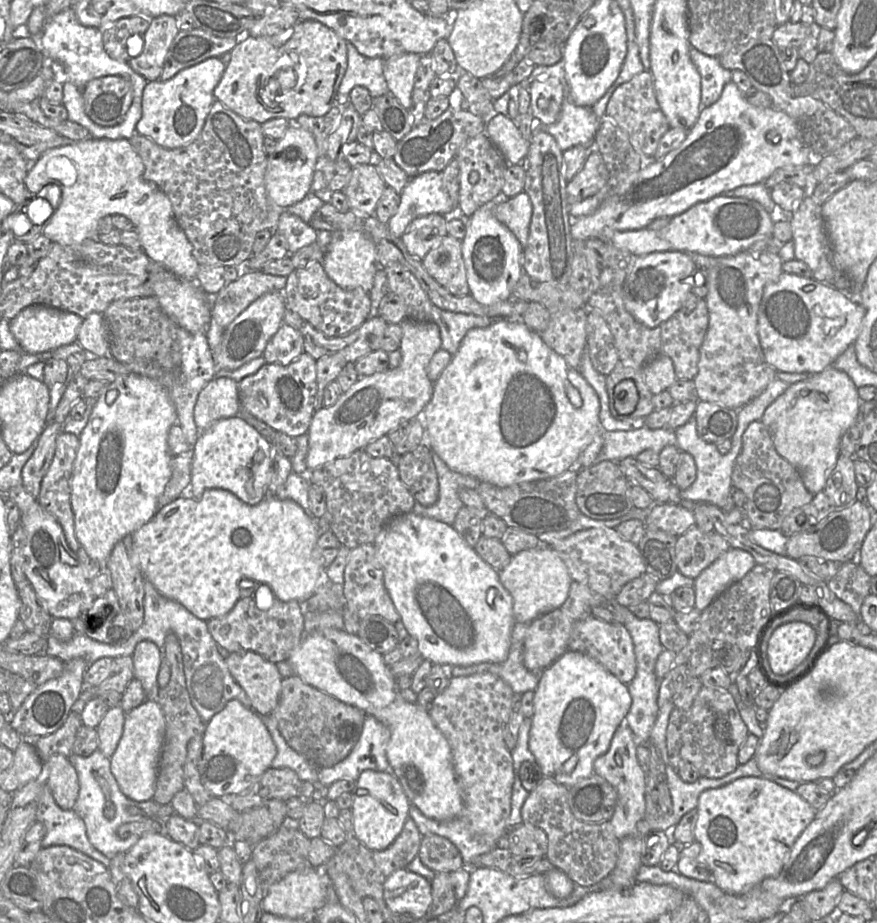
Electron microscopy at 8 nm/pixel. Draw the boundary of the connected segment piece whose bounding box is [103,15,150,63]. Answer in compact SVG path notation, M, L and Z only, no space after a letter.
M135 15L124 17L103 29L103 45L107 54L116 60L127 62L132 58L127 49L127 40L133 34L144 36L150 19Z

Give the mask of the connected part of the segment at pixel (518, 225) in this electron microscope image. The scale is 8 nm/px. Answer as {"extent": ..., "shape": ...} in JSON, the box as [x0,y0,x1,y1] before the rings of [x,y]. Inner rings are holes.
{"extent":[494,191,532,249],"shape":[[[524,191],[511,198],[502,197],[494,209],[496,218],[513,232],[523,249],[527,245],[532,210],[529,195]]]}

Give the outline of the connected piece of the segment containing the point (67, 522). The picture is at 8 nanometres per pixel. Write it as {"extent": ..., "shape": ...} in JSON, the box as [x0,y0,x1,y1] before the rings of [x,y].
{"extent":[37,432,80,552],"shape":[[[62,432],[56,439],[56,448],[51,464],[43,477],[40,485],[40,491],[37,497],[38,503],[41,507],[51,514],[60,524],[67,545],[76,552],[80,547],[80,543],[75,535],[74,528],[74,514],[71,507],[71,476],[73,471],[73,464],[79,448],[79,436]]]}

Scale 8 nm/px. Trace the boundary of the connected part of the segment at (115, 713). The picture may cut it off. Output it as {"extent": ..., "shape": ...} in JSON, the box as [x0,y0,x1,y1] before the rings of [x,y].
{"extent":[96,706,126,758],"shape":[[[120,706],[109,708],[96,727],[98,750],[110,758],[122,737],[126,713]]]}

